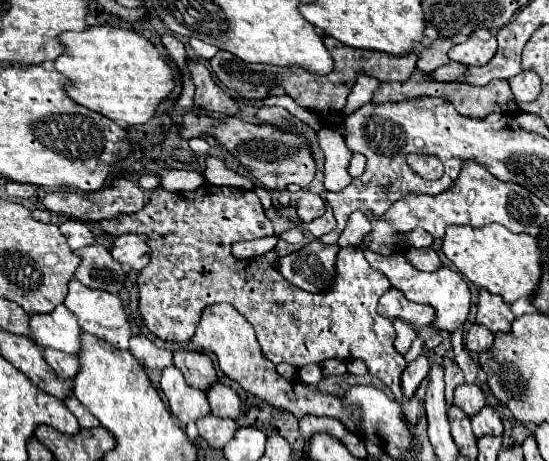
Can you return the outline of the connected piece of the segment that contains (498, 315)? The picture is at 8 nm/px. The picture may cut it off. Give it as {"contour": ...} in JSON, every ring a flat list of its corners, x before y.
{"contour":[[480,289,476,323,484,325,492,333,508,333,512,327,512,321,514,321,514,315,510,311,510,305,504,303,500,295]]}

